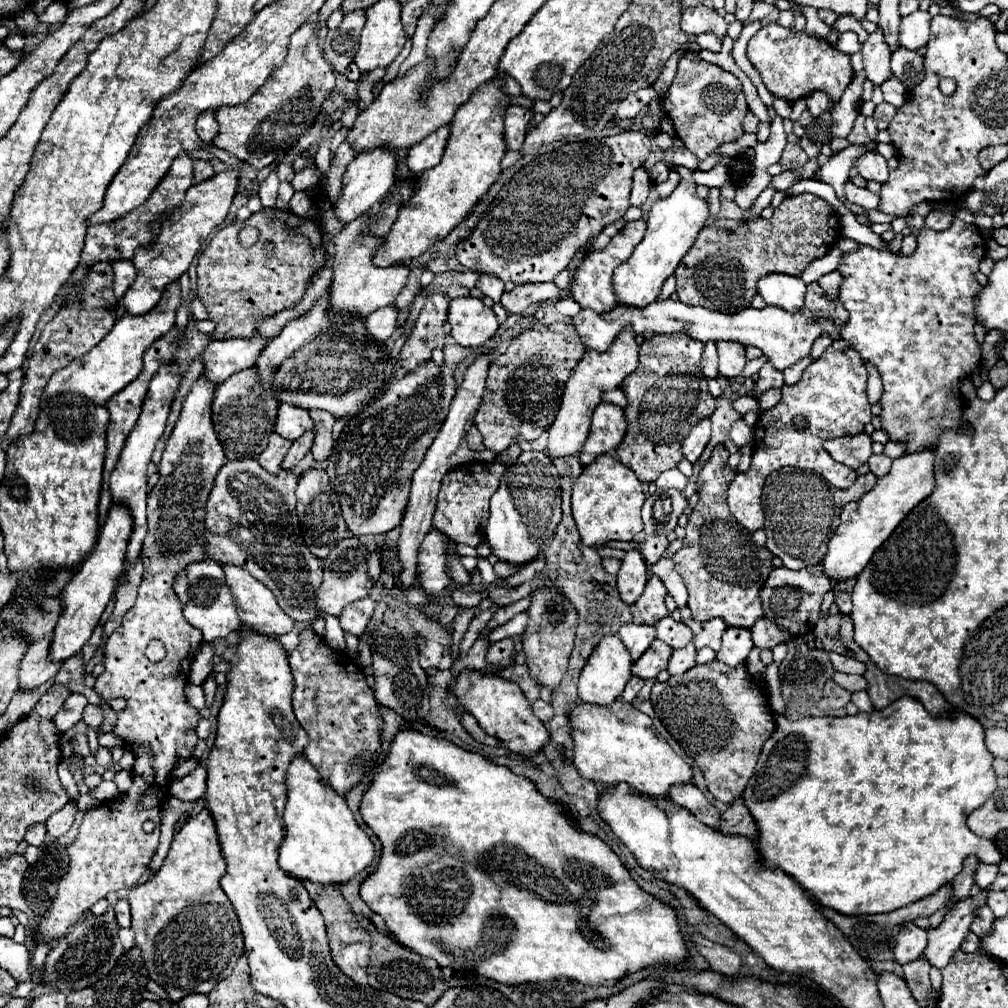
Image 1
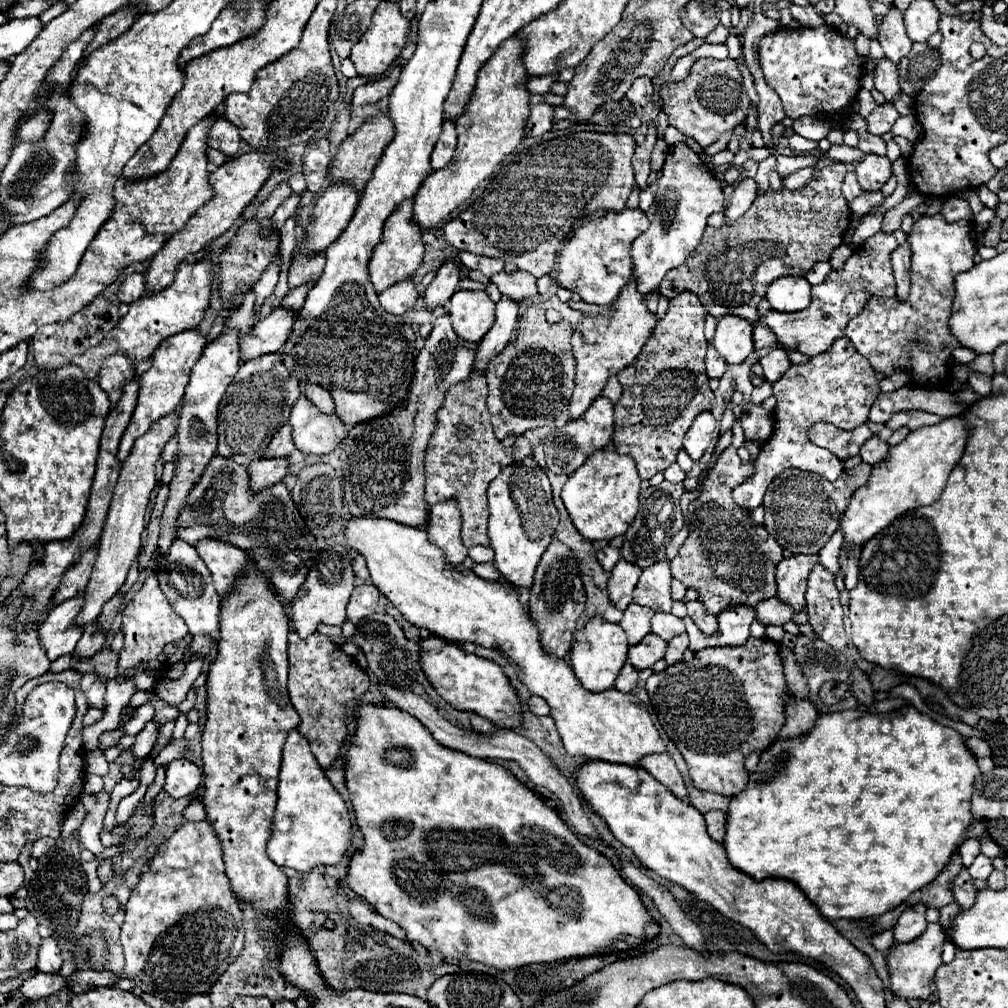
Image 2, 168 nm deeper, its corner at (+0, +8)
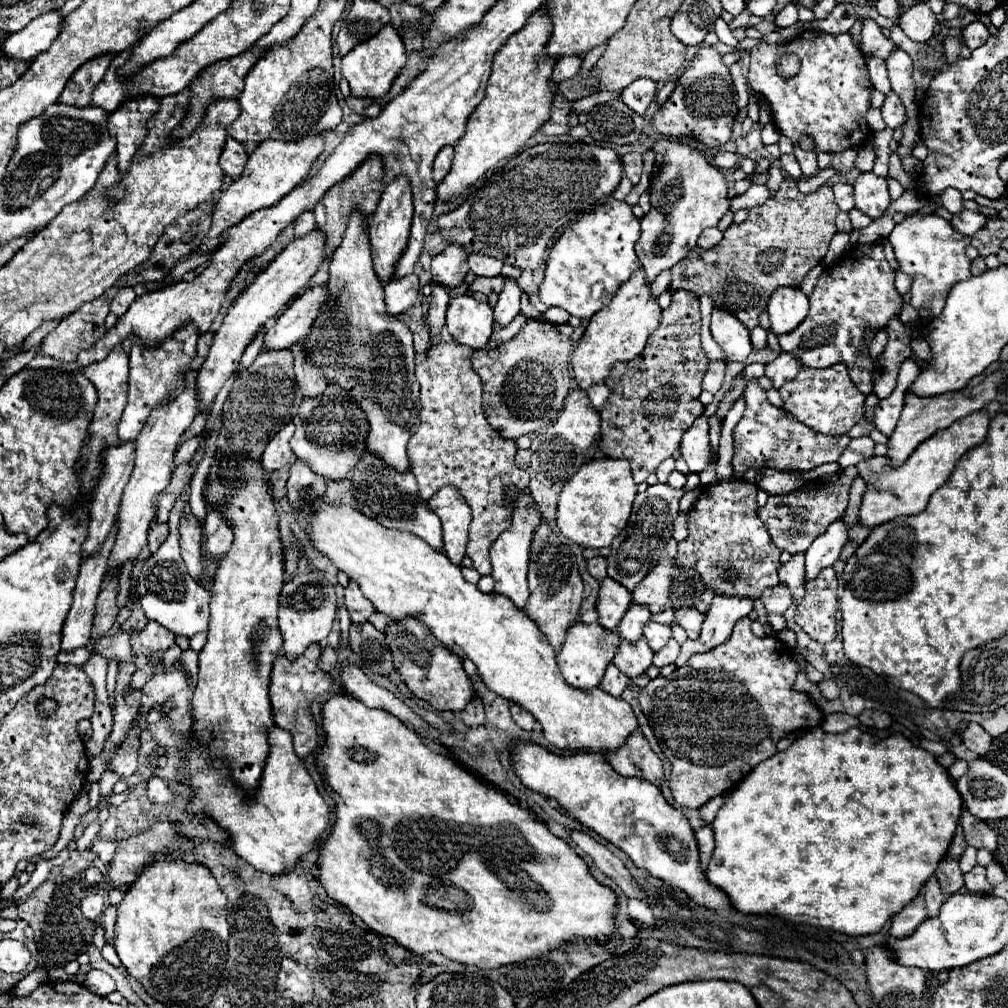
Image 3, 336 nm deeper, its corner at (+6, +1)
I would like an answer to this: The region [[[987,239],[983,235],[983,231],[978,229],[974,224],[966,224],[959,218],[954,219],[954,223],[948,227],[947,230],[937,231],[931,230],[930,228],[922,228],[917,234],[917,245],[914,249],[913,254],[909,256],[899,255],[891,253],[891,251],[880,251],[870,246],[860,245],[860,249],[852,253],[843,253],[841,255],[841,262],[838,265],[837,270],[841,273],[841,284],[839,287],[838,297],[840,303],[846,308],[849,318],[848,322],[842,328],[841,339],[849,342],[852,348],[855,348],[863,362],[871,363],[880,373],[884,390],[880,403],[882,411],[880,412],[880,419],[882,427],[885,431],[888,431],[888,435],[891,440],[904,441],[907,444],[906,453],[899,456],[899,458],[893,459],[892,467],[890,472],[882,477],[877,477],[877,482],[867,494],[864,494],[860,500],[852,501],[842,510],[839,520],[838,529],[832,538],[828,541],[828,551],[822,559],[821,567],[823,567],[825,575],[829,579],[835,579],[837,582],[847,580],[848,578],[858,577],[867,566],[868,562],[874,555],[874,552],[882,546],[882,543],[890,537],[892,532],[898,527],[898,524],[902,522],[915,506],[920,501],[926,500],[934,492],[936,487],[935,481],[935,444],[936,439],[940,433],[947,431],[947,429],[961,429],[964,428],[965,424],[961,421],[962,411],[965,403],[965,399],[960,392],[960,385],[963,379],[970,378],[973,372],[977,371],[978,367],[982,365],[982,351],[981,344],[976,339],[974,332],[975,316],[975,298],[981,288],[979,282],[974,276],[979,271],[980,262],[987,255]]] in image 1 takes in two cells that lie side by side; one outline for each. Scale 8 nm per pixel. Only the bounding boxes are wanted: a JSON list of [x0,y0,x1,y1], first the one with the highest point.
[[837,218,987,453],[822,449,935,582]]

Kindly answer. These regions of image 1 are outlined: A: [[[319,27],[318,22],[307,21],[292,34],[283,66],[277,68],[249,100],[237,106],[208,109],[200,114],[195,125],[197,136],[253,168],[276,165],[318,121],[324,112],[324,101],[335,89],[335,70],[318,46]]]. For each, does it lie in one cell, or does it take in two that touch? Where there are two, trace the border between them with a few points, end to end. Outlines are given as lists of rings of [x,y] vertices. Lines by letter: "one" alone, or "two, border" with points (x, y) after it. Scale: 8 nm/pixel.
A: two, border (215, 109), (214, 116), (219, 130), (212, 140), (213, 143)

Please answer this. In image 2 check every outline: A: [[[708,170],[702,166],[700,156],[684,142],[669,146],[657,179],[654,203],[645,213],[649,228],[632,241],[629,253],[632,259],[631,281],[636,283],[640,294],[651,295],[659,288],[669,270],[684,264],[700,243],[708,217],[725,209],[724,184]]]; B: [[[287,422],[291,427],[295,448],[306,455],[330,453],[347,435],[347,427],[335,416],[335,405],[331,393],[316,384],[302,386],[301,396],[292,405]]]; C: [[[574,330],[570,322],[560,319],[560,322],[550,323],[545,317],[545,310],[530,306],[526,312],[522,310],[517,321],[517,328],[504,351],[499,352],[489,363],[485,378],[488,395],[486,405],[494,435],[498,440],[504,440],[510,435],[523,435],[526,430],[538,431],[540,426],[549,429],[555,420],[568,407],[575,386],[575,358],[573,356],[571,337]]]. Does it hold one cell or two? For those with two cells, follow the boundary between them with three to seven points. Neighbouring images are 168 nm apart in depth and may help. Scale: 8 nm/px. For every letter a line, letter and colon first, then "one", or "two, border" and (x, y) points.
A: one
B: two, border (302, 392), (325, 415), (334, 415)
C: one

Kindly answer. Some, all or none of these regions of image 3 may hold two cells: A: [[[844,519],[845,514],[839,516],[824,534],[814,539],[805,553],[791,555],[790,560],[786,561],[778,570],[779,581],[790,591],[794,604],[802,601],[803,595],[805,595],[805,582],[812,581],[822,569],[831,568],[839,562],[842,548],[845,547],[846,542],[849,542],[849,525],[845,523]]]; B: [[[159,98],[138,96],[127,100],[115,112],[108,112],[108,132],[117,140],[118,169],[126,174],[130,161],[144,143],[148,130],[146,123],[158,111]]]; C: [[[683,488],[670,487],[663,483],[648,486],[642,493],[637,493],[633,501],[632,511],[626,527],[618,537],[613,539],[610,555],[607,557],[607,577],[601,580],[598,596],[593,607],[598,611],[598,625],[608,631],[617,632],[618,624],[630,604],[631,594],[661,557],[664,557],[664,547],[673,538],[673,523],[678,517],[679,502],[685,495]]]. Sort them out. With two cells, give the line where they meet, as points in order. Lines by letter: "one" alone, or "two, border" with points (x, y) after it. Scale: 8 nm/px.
A: two, border (805, 553), (803, 575), (805, 581)
B: one
C: two, border (607, 577), (609, 576), (617, 581), (630, 594)

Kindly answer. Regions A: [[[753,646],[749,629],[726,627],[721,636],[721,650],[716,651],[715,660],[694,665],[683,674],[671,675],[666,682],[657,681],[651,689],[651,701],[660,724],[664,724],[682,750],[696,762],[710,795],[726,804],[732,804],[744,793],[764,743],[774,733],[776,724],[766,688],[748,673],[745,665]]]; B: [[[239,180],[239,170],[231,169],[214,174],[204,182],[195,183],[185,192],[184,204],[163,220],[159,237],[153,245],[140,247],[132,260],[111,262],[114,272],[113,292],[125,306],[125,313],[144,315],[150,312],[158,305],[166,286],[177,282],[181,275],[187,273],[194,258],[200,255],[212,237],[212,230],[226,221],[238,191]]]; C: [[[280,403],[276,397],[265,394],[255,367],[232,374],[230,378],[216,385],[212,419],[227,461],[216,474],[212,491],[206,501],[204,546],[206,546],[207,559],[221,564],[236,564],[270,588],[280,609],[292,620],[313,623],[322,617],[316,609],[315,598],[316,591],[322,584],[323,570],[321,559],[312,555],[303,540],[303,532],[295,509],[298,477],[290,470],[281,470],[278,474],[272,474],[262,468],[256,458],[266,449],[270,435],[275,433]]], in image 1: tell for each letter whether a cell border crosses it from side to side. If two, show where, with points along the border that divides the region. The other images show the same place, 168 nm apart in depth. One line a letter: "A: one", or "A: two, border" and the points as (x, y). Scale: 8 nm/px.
A: two, border (716, 659), (725, 662), (729, 666), (744, 663)
B: two, border (131, 260), (136, 271), (136, 277), (124, 292), (121, 301)
C: two, border (255, 458), (253, 456), (227, 461)

